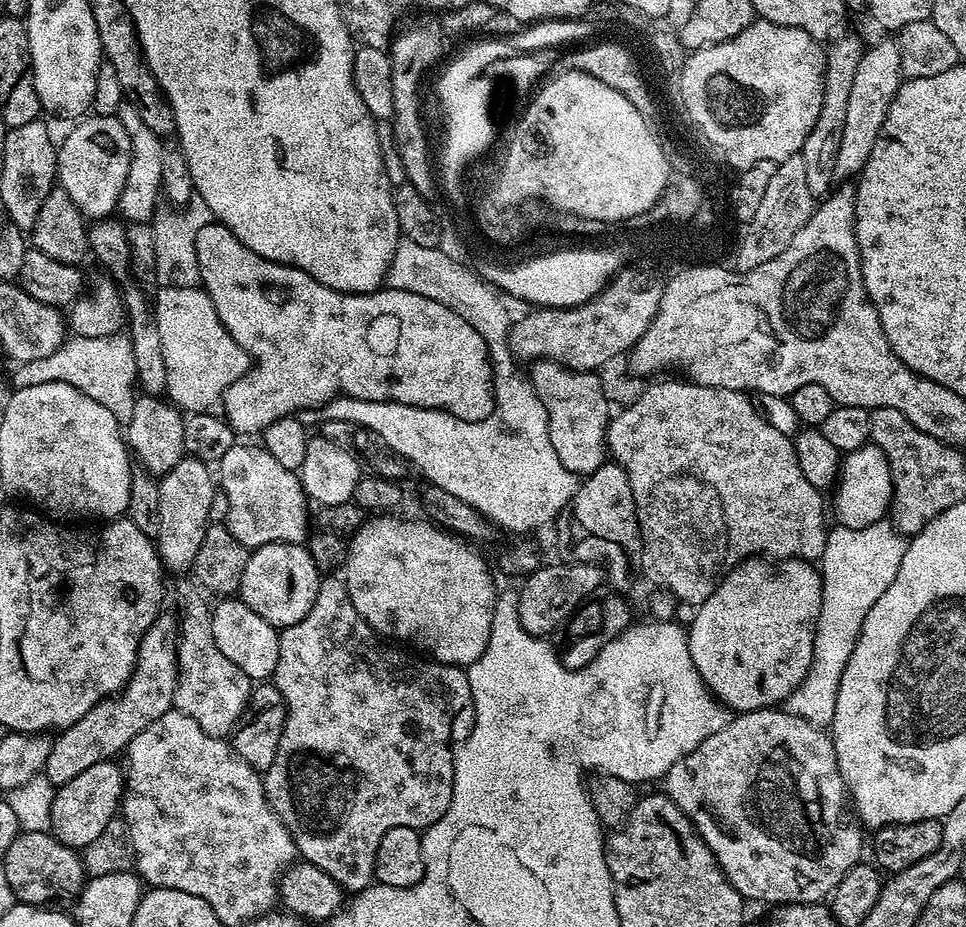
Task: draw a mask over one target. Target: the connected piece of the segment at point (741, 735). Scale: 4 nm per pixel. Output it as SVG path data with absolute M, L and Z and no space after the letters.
M776 706L759 708L753 712L742 712L733 715L728 724L722 726L722 730L718 730L718 734L710 734L706 742L702 742L694 750L690 750L690 754L674 762L674 766L670 766L670 770L662 778L663 795L669 796L688 815L688 820L696 827L696 833L704 839L706 846L714 854L718 866L724 871L724 876L745 901L761 900L762 903L768 904L767 906L818 904L827 901L838 886L838 882L846 878L846 874L854 865L861 863L860 847L863 844L865 847L866 836L863 836L865 833L857 817L846 807L846 789L838 766L836 751L832 745L832 737L825 729L823 732L818 727L815 723L806 722Z

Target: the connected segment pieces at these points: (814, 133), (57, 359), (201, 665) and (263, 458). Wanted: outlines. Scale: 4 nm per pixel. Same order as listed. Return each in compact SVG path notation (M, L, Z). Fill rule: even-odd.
M851 34L835 37L827 45L822 110L818 114L818 122L814 122L814 130L810 130L810 134L805 138L802 149L806 162L806 186L810 186L810 194L814 198L823 197L833 187L832 163L838 154L842 126L846 122L846 102L850 99L854 70L858 70L858 62L864 57L864 50L865 45L860 44L859 38Z
M127 334L102 338L72 336L65 339L60 348L54 350L54 354L46 354L46 358L34 358L25 364L16 364L11 387L18 389L38 386L42 382L66 382L82 390L82 394L94 398L94 402L102 402L102 406L106 406L106 410L110 410L116 420L127 422L138 397L136 364L138 358L134 354L132 339Z
M196 592L181 602L178 611L176 689L172 702L175 711L186 714L186 718L194 718L206 734L224 738L239 724L254 684L246 674L242 674L242 670L238 670L238 666L234 666L234 662L230 662L230 658L226 658L226 654L222 654L222 650L218 650L212 633L209 605L204 605L205 597Z
M236 442L218 461L218 488L226 494L229 516L226 527L242 546L255 550L267 544L304 544L310 531L310 501L304 494L299 475L281 466L262 446Z

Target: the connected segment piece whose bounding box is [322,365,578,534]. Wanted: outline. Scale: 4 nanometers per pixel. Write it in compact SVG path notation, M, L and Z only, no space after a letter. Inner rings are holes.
M499 365L494 372L494 390L494 403L488 417L478 422L459 420L449 412L439 412L436 408L359 400L353 396L337 396L328 401L323 405L322 416L324 420L349 420L374 430L374 434L384 439L386 446L402 454L415 471L417 468L428 484L454 494L454 498L478 510L495 527L497 524L508 532L528 534L531 528L540 528L547 520L548 523L555 521L576 493L578 477L558 462L558 454L554 454L554 446L550 446L548 411L532 388L531 379L520 380L514 369Z

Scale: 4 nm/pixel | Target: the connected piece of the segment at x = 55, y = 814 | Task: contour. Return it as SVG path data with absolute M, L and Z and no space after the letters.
M104 761L95 763L87 770L82 770L81 774L72 778L70 782L66 782L57 787L54 804L51 806L51 833L57 836L66 846L77 850L83 850L87 845L94 841L98 835L106 830L107 824L117 815L121 807L126 787L126 776L123 769L115 765L115 761Z

